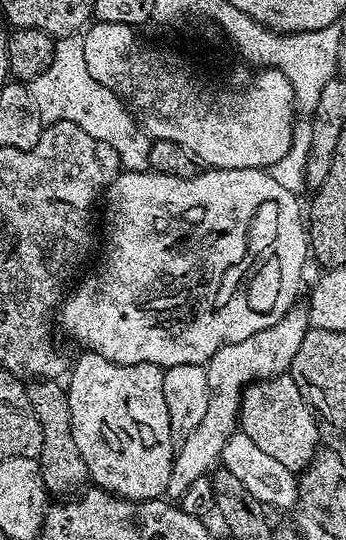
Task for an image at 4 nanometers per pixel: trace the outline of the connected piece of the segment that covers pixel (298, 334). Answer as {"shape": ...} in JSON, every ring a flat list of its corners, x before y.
{"shape":[[292,307,275,325,257,331,247,339,228,341,211,356,205,368,209,379,209,407,201,418,201,423,193,430,187,440,180,442,176,450,174,465,170,471,169,487,166,496,177,501,191,483,191,477,201,479,216,468,223,456,223,447,236,432,239,423,239,404,243,391,254,381,266,381,269,377,286,374,291,367,301,339,305,339,309,328,307,310,303,307]]}

